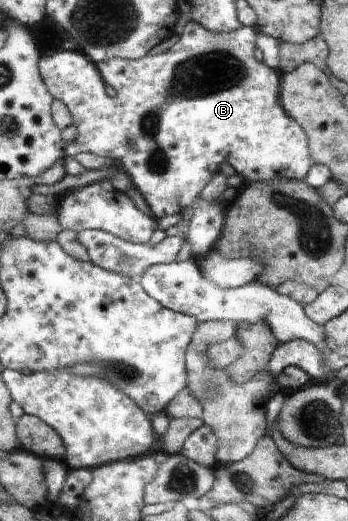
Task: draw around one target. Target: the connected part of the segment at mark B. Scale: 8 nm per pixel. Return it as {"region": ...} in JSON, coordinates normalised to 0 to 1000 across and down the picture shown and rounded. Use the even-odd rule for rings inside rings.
{"region":[[[540,38],[526,50],[517,63],[520,73],[500,84],[494,94],[466,102],[440,98],[420,104],[414,111],[399,115],[365,115],[356,111],[322,111],[284,123],[264,121],[230,96],[224,83],[210,77],[184,79],[181,75],[152,73],[147,83],[132,86],[141,96],[141,107],[124,107],[115,113],[118,150],[126,154],[132,167],[152,180],[155,190],[175,194],[195,203],[210,225],[210,236],[221,248],[216,269],[187,274],[187,288],[195,299],[216,299],[236,290],[264,292],[287,301],[316,301],[316,305],[345,305],[351,309],[351,324],[376,340],[388,361],[408,367],[420,374],[422,390],[434,401],[440,417],[457,422],[474,413],[500,413],[503,409],[526,409],[534,401],[557,399],[552,409],[549,430],[537,445],[537,461],[549,470],[549,486],[557,499],[578,499],[595,491],[609,474],[621,472],[621,463],[635,455],[635,443],[647,432],[649,417],[624,392],[601,392],[580,384],[575,367],[580,359],[598,351],[598,344],[626,328],[626,321],[649,313],[664,317],[678,332],[695,344],[707,340],[713,347],[770,347],[784,344],[822,342],[830,345],[874,345],[885,340],[891,324],[897,324],[897,307],[885,294],[885,261],[876,257],[874,246],[833,223],[819,207],[805,202],[807,159],[799,152],[799,140],[787,131],[776,132],[764,119],[741,117],[730,109],[730,94],[736,94],[739,75],[736,60],[718,50],[695,50],[678,60],[626,63],[589,54],[580,46],[563,44],[557,38]],[[305,163],[328,169],[330,186],[305,180]]]}

